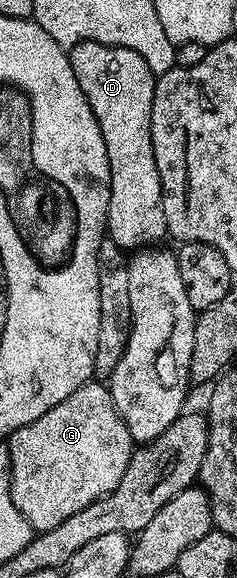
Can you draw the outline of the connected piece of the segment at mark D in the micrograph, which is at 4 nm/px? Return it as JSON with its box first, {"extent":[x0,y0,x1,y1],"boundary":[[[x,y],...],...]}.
{"extent":[68,40,166,250],"boundary":[[[85,40],[68,49],[75,78],[99,122],[109,163],[109,209],[105,211],[107,236],[122,250],[144,250],[166,239],[165,215],[161,209],[161,183],[149,127],[155,77],[135,54],[110,44]]]}

